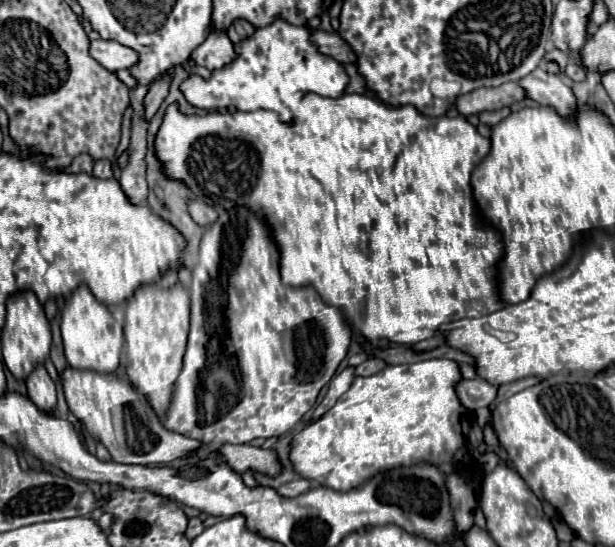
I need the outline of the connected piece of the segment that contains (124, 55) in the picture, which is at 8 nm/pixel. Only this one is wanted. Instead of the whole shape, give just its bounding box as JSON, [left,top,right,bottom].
[89,39,139,71]

